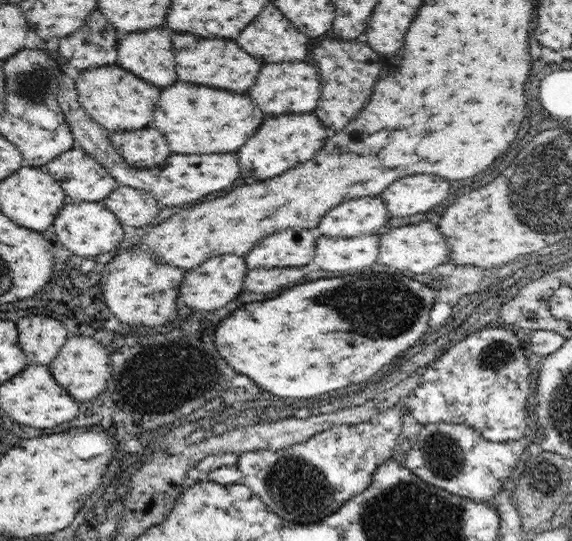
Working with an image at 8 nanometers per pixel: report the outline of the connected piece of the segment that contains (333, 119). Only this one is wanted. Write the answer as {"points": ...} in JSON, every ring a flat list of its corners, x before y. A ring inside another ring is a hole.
{"points":[[324,39,316,45,312,51,312,57,318,65,320,81,326,83,324,95,328,99,322,99,316,107,316,115,326,127,332,127,334,131,340,131,356,113,364,107,364,101,370,99,372,87,376,79,380,77,380,63,378,63,378,53,372,51,366,43,358,41,330,41]]}

